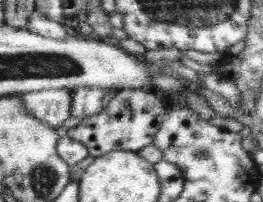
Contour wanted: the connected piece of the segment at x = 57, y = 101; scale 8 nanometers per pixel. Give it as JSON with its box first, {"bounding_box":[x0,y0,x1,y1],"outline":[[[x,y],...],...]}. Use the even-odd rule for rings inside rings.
{"bounding_box":[23,89,75,127],"outline":[[[46,89],[23,94],[23,97],[32,115],[48,122],[52,127],[61,127],[72,117],[72,106],[75,103],[72,90]]]}

